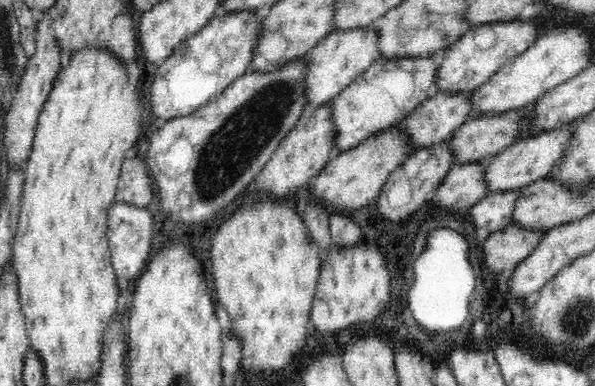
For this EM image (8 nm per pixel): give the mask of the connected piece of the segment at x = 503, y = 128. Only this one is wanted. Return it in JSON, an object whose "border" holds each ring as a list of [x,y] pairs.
{"border":[[[524,108],[500,112],[500,114],[486,114],[486,116],[474,116],[467,120],[458,130],[454,132],[448,140],[453,162],[455,164],[469,161],[479,161],[486,168],[490,161],[501,150],[514,143],[520,132],[520,120],[522,119]]]}

